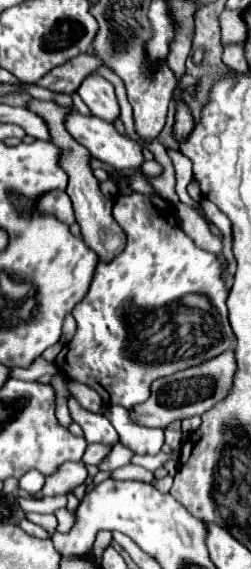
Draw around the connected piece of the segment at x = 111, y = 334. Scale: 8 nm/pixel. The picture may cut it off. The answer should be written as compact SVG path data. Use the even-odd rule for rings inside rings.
M144 194L116 196L112 216L126 234L124 250L110 262L98 262L84 300L74 308L78 322L76 336L56 356L58 368L72 380L98 390L104 402L132 408L150 396L150 382L156 378L202 364L234 344L234 332L228 322L228 290L220 276L220 262L212 252L194 244L176 224L174 206L164 198Z

